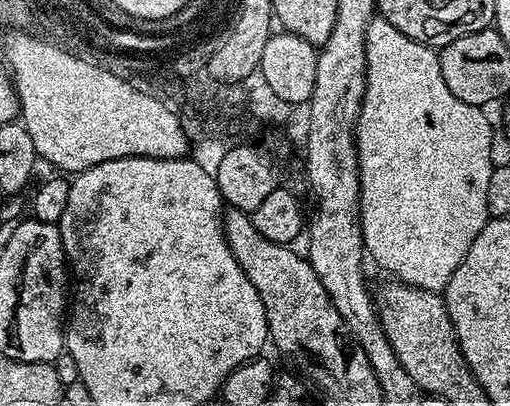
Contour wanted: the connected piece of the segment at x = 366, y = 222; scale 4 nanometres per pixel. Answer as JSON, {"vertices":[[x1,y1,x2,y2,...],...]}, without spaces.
{"vertices":[[373,16,368,21,364,37,366,52,366,88,364,99,360,105,360,115,356,121,356,156,360,169,360,227,364,241,364,253,372,258,397,282,405,282,408,286,423,290,443,291,445,284,454,276,454,268,462,264,466,252,470,252,470,244,482,232,489,220,488,205,486,204,486,187,490,185,490,176,494,159,492,159,492,122,484,115,485,111,474,104,466,104,466,100,458,100,450,88,446,88,446,80,442,80,439,53,425,42,414,40,385,18]]}

